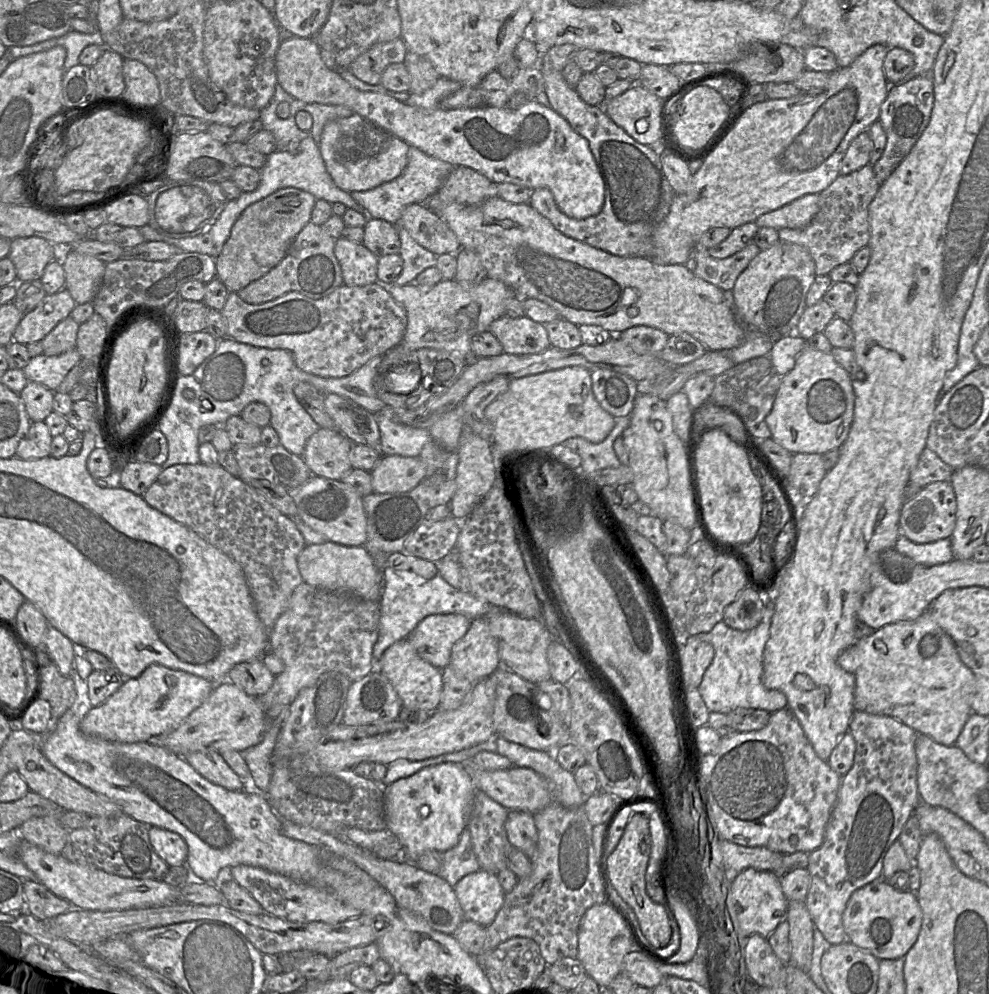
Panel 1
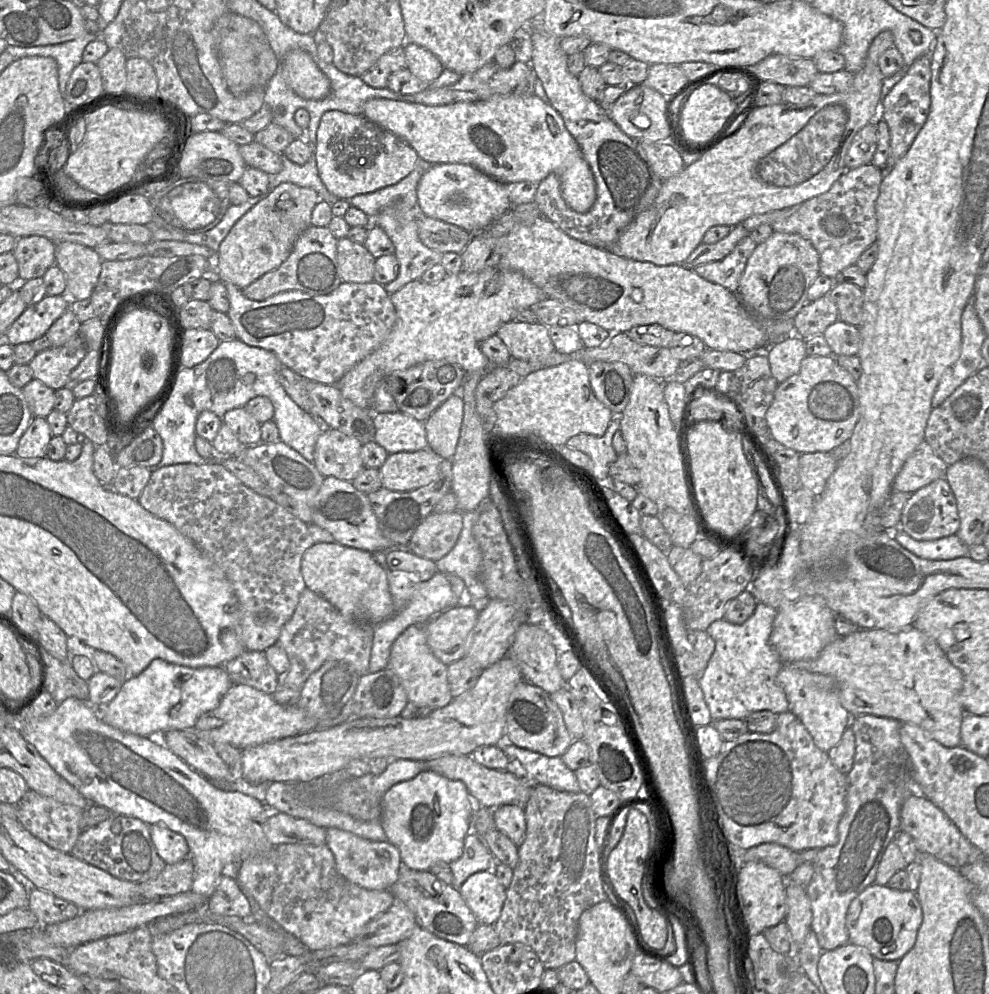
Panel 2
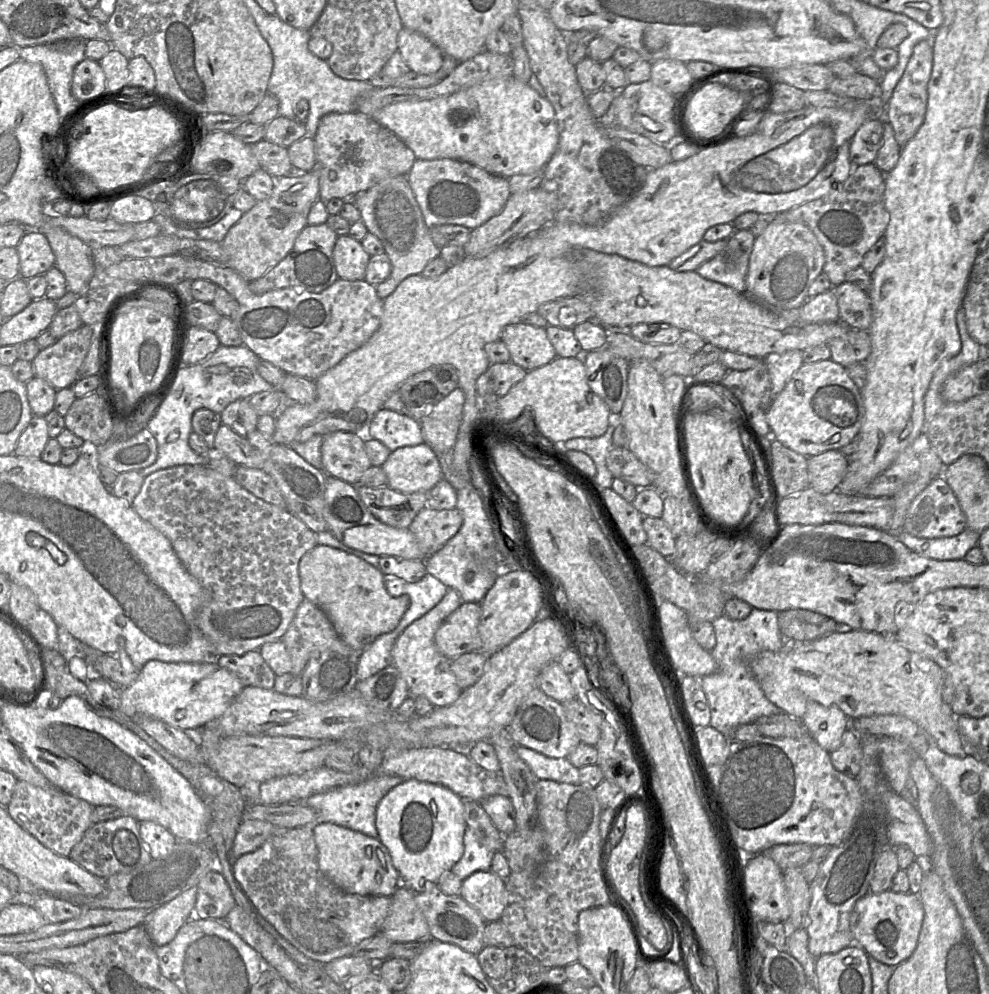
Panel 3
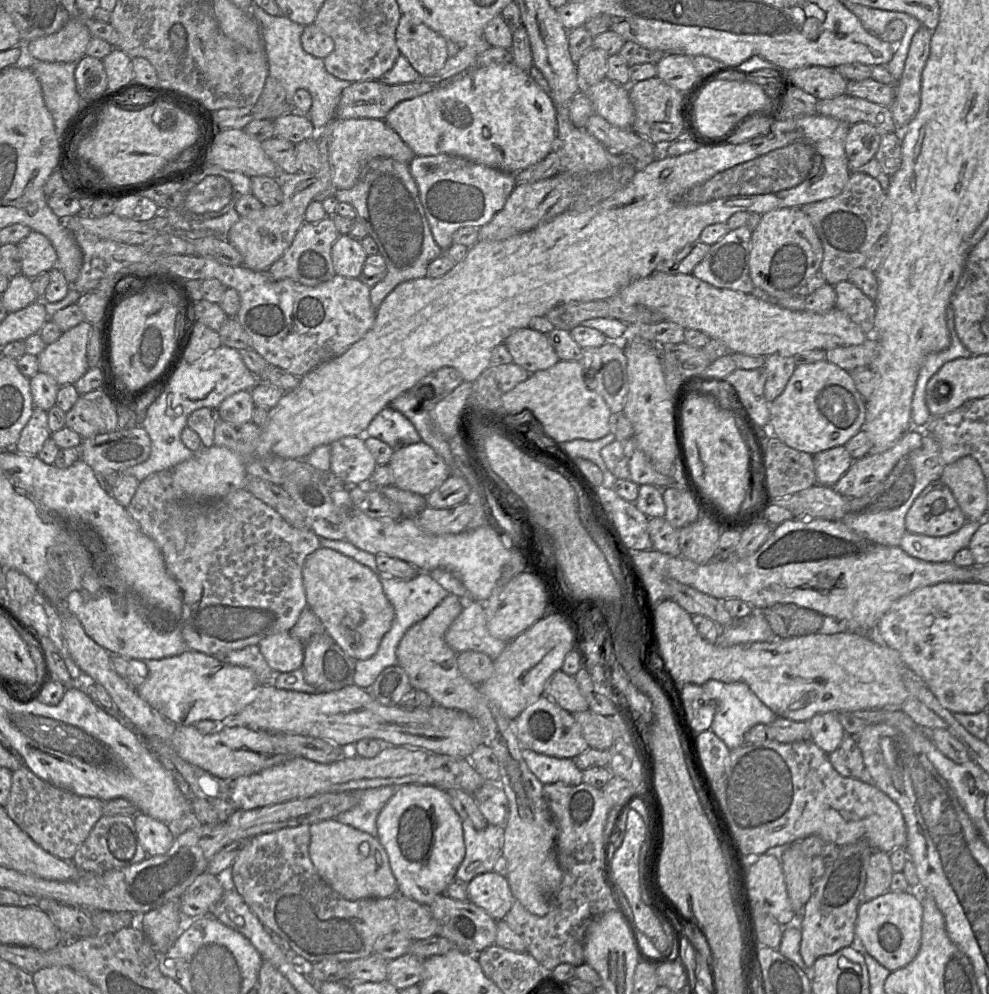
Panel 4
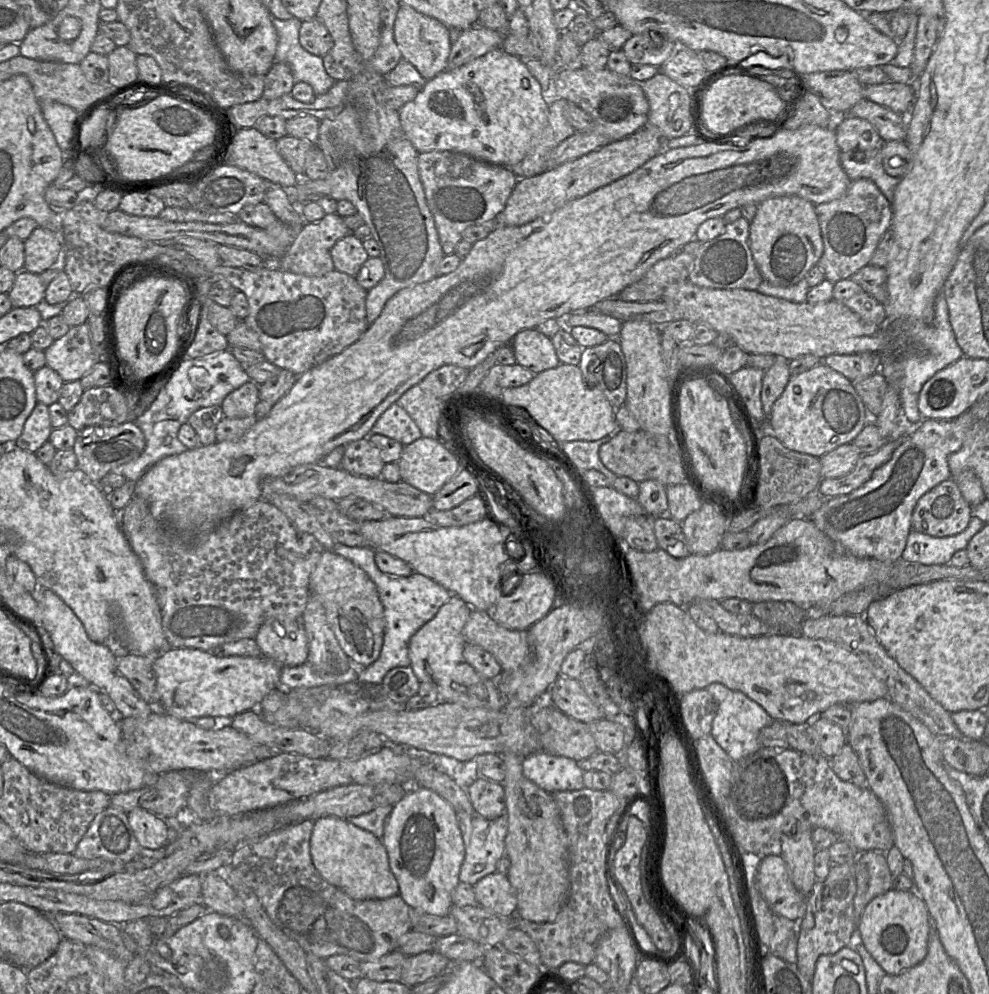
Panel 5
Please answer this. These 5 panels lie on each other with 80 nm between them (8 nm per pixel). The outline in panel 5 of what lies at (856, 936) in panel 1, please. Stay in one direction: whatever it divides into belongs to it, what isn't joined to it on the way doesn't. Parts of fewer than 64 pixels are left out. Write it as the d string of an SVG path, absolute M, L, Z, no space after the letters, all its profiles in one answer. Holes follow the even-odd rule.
M914 888L908 891L891 889L876 896L865 907L857 924L857 935L886 974L898 975L925 958L931 928L927 906Z

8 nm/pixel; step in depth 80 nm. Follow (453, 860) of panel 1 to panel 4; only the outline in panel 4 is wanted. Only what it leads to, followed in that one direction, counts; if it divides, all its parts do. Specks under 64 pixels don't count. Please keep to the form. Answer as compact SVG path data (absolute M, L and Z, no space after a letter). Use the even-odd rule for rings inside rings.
M468 819L462 820L465 857L456 871L458 880L469 883L474 877L493 871L497 858L502 854L504 826L488 825L483 830L476 830Z

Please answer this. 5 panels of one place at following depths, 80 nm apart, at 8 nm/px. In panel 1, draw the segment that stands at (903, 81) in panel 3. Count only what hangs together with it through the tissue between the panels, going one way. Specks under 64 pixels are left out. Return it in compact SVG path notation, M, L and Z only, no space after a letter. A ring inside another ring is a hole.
M930 75L917 76L905 83L896 83L888 92L885 101L880 107L878 121L881 123L886 136L887 142L880 159L872 165L877 181L882 184L900 164L900 162L909 154L910 150L920 138L927 127L934 103L933 81Z

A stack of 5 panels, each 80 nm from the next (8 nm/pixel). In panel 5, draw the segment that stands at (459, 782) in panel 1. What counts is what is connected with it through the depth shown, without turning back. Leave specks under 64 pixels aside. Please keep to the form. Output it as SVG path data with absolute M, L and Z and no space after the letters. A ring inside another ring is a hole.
M415 786L397 802L386 819L382 843L389 859L399 893L412 909L431 915L445 916L453 905L452 894L459 881L461 865L465 857L465 846L453 807L434 791Z

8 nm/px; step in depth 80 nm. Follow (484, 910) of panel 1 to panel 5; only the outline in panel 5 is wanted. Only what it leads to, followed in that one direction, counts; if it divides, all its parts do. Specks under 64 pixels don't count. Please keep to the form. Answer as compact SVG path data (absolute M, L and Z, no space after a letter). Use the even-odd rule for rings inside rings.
M491 873L474 884L473 889L478 905L506 917L516 913L516 892L507 875Z

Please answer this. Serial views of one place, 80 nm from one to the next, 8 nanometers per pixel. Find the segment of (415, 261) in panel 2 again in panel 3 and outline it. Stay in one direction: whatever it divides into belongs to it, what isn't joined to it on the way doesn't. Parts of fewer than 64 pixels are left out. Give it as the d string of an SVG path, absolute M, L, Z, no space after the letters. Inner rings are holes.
M407 176L386 178L360 195L355 195L353 204L361 214L361 222L369 233L383 244L385 254L391 262L391 274L387 280L376 286L380 299L391 295L406 278L421 275L426 265L440 257L441 249L432 241L420 207L409 185Z

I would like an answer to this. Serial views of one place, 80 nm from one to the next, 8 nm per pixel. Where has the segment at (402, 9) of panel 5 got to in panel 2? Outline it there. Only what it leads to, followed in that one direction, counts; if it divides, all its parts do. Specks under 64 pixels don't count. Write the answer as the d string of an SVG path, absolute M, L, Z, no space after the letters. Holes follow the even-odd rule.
M406 41L403 45L406 67L418 79L431 83L443 71L440 60L429 50Z

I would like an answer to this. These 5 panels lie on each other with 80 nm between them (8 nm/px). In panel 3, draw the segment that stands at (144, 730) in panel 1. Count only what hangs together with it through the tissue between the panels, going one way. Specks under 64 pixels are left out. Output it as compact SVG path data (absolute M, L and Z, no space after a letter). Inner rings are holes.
M151 660L142 667L131 685L119 688L119 710L130 718L143 714L180 730L198 732L208 722L216 722L244 687L235 674L217 663Z

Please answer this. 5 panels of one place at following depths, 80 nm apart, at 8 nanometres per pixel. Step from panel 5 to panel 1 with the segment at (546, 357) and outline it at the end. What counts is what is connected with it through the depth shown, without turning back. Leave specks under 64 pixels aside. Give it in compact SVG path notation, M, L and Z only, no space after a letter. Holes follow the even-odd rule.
M506 315L494 320L488 329L495 335L503 347L503 352L514 355L528 355L541 353L551 346L546 327L539 322L523 316L512 318Z

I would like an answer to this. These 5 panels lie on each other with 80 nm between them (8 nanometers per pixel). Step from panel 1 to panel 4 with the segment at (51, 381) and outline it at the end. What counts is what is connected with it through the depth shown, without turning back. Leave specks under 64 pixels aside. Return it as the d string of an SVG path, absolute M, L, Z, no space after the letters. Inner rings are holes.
M82 321L38 355L39 372L52 376L59 386L75 384L89 369L87 345L92 324Z

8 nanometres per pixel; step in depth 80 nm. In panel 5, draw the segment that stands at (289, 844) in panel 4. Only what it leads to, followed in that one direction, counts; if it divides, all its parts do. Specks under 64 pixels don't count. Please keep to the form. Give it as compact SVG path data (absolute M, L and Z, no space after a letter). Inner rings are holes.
M304 820L276 829L260 838L247 840L233 851L230 865L255 891L272 923L284 935L296 941L305 953L314 954L322 959L333 955L348 955L364 962L376 961L396 951L399 938L412 930L412 908L400 894L386 899L355 900L324 880L311 859L310 838L313 826L313 821Z

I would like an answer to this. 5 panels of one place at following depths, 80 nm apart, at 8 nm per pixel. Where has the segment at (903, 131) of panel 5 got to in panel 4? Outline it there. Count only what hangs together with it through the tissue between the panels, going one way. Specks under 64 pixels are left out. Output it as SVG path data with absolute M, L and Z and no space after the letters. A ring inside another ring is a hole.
M843 94L832 99L818 100L816 107L818 115L832 117L849 125L867 122L880 134L898 132L888 107L863 98Z

